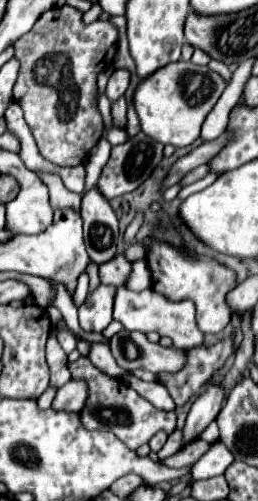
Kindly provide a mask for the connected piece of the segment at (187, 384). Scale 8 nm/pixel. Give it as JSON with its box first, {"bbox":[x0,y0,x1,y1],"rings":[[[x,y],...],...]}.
{"bbox":[157,337,237,407],"rings":[[[233,337],[221,339],[213,347],[197,347],[191,349],[185,361],[183,371],[177,371],[177,375],[157,375],[157,381],[165,385],[165,389],[171,393],[177,407],[185,405],[203,385],[211,383],[215,373],[223,369],[225,359],[233,355],[237,347],[233,345]]]}

